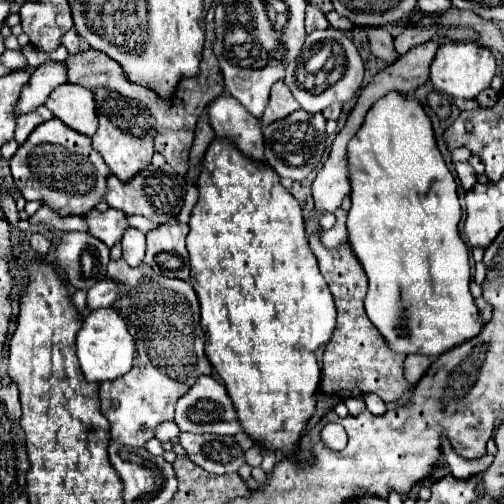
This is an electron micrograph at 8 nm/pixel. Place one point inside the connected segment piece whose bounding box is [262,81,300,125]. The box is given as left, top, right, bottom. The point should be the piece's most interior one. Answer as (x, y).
(281, 104)

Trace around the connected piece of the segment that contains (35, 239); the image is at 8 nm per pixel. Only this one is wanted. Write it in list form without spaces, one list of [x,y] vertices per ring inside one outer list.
[[[32,235],[30,237],[30,245],[34,251],[38,251],[40,255],[46,255],[48,249],[50,249],[50,241],[44,237],[44,235]]]

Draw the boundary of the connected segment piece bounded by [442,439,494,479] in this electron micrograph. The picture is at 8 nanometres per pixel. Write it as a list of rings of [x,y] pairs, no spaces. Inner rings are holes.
[[[444,439],[444,443],[442,443],[442,447],[444,447],[444,455],[446,455],[446,461],[448,461],[448,465],[450,465],[450,471],[452,471],[452,475],[456,477],[456,479],[470,479],[472,475],[476,475],[476,473],[484,473],[490,465],[492,465],[492,461],[494,461],[494,457],[492,455],[484,455],[484,457],[480,457],[480,459],[462,459],[460,455],[456,455],[454,453],[454,449],[448,445],[448,441]]]

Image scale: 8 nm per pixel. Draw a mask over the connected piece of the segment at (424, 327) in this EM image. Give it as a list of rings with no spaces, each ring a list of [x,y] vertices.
[[[388,93],[386,97],[382,97],[366,115],[366,121],[362,125],[362,129],[356,133],[356,137],[350,141],[348,145],[348,169],[350,169],[350,177],[352,177],[352,209],[348,211],[348,241],[356,253],[356,257],[360,259],[366,275],[368,275],[368,293],[364,299],[364,309],[368,319],[374,323],[374,327],[380,331],[380,335],[384,337],[384,341],[388,343],[388,347],[392,347],[392,351],[396,353],[422,353],[428,357],[438,357],[444,351],[450,351],[452,347],[458,347],[460,343],[476,337],[482,327],[484,321],[480,319],[480,311],[474,303],[474,297],[468,289],[470,285],[470,263],[468,263],[468,247],[462,241],[460,233],[458,233],[458,223],[462,219],[462,209],[460,209],[460,201],[456,195],[456,181],[450,173],[450,169],[446,167],[436,139],[434,139],[434,131],[432,131],[432,123],[428,119],[428,115],[424,113],[422,105],[418,101],[412,101],[404,95],[398,93]]]

